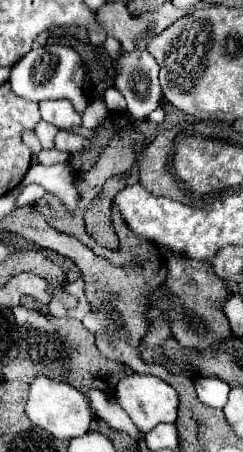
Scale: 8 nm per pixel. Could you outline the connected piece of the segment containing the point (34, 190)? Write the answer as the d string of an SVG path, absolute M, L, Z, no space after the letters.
M30 185L30 187L26 187L26 189L18 195L18 199L16 199L16 207L34 205L44 193L46 193L46 191L44 191L40 185Z

